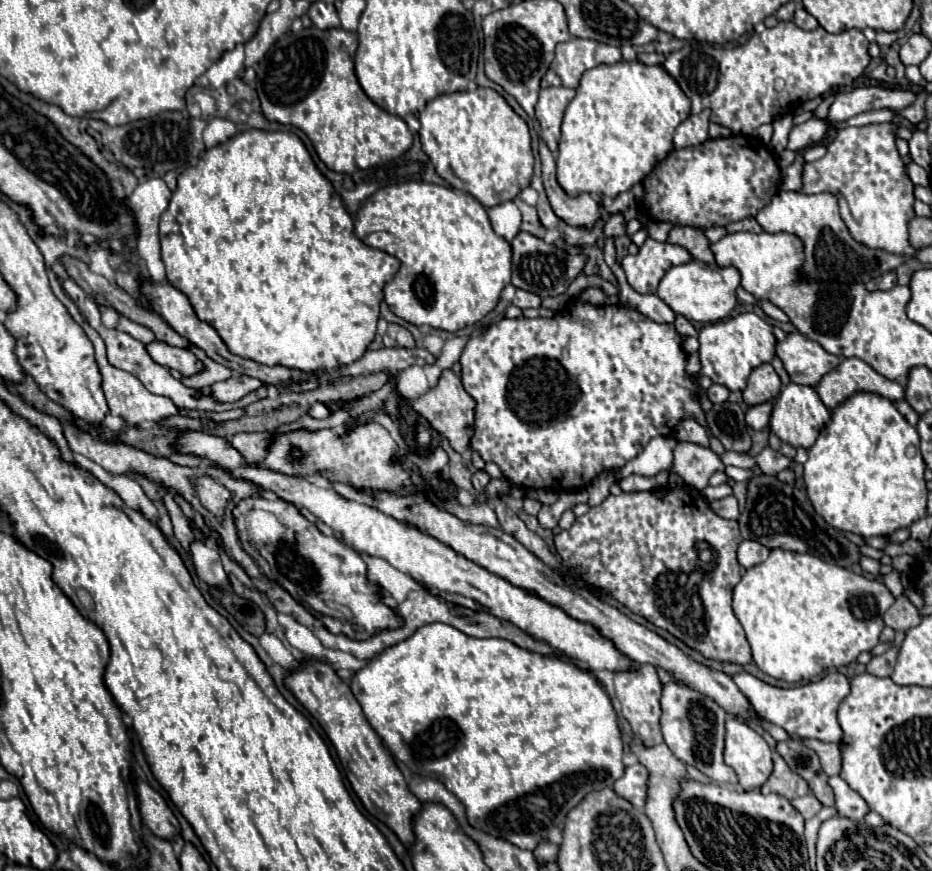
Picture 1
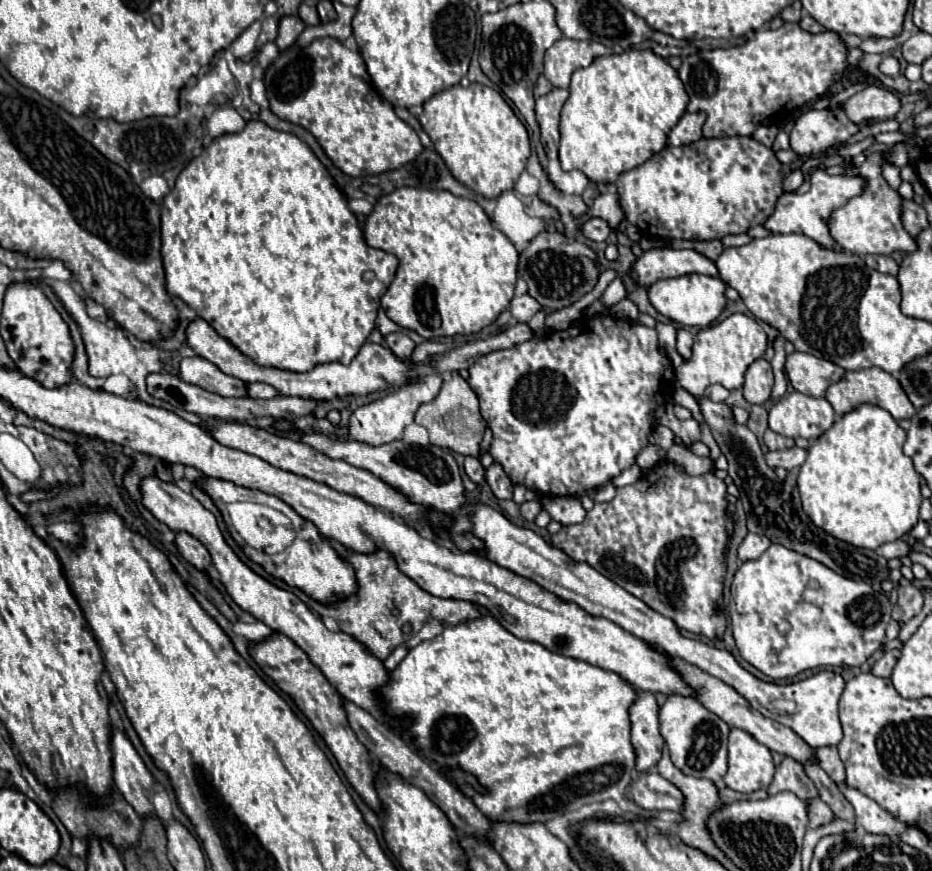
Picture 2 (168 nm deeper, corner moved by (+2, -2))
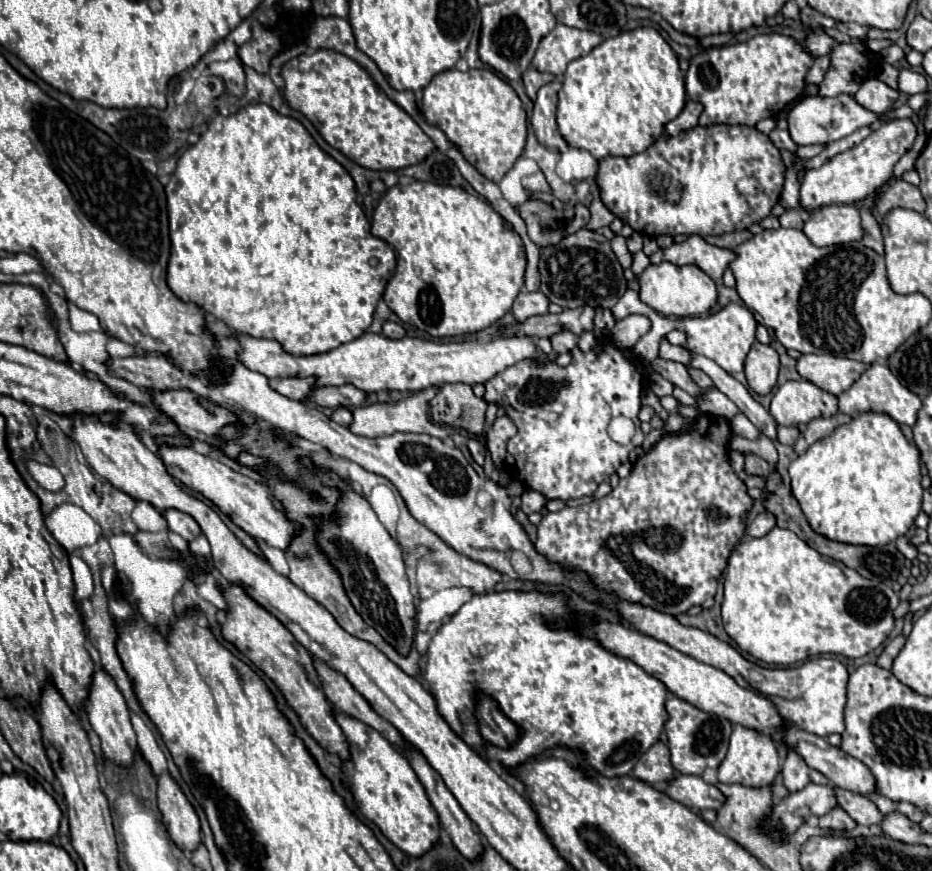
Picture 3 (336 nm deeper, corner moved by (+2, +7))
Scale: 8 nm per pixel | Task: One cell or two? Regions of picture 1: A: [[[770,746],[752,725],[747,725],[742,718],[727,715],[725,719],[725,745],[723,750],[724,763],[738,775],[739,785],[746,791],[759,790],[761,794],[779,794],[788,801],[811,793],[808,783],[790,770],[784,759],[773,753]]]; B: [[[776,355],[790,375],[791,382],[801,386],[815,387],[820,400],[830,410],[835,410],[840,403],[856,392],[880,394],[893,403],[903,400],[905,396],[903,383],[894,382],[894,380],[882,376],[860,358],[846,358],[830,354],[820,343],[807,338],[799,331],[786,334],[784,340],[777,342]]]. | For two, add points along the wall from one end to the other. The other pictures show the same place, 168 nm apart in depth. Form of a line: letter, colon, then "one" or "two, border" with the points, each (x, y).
A: two, border (773, 753), (772, 769), (759, 789)
B: two, border (841, 357), (837, 365), (815, 386)

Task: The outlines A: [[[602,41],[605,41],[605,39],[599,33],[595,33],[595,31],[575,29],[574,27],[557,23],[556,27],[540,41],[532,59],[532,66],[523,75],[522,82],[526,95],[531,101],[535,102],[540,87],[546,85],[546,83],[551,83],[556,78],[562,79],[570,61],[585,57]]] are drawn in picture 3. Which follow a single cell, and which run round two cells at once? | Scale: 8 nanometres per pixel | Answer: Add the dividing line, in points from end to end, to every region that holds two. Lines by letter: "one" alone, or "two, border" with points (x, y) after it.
A: two, border (532, 66), (541, 72), (549, 72), (557, 77)

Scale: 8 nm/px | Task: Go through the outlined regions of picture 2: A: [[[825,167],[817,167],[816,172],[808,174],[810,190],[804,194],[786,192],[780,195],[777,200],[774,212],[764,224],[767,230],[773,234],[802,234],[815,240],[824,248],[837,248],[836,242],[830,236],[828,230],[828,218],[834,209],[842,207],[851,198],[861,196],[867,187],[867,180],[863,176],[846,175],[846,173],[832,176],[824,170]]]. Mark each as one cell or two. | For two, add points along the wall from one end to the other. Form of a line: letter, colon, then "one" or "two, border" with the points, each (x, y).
A: one

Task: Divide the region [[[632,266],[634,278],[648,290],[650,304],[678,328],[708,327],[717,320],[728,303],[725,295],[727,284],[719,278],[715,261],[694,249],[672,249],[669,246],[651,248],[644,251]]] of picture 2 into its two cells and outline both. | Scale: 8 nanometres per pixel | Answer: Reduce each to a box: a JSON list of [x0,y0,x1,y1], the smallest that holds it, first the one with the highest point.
[[632,248,719,288],[647,273,728,329]]

